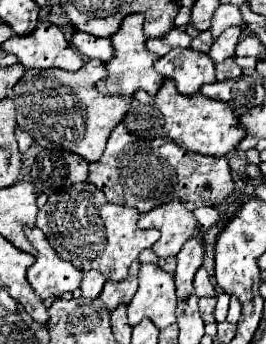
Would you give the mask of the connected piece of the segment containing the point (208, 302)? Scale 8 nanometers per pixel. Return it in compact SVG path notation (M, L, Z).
M203 297L203 299L199 299L199 311L201 311L201 317L203 317L205 323L213 323L215 321L215 315L213 315L215 303L217 303L215 297Z

